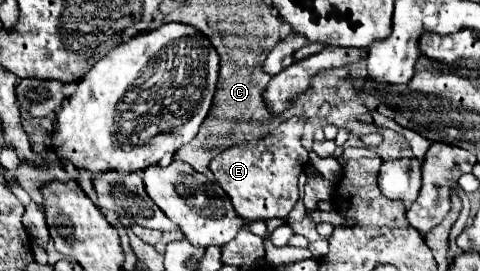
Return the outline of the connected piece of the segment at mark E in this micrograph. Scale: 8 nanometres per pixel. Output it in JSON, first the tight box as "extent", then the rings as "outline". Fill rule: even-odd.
{"extent":[211,118,317,222],"outline":[[[297,118],[283,122],[271,136],[247,142],[247,146],[235,146],[221,152],[211,162],[211,172],[217,184],[227,192],[233,202],[233,208],[239,218],[253,222],[253,220],[269,220],[269,218],[283,218],[293,210],[295,202],[299,200],[299,174],[305,170],[309,176],[317,176],[317,168],[309,160],[309,152],[301,146],[303,124]]]}

